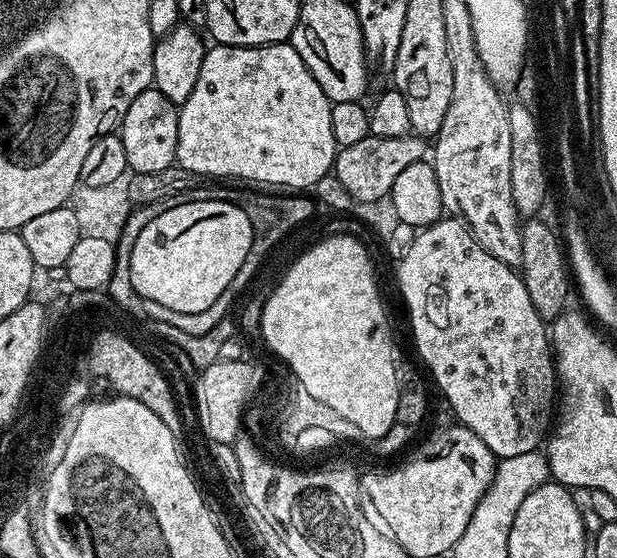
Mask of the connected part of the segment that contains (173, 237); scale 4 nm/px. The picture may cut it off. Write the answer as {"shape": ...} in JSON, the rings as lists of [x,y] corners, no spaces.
{"shape":[[[231,199],[182,204],[180,209],[163,213],[159,221],[151,221],[135,245],[135,261],[131,261],[131,273],[135,273],[135,285],[139,285],[140,298],[148,297],[161,307],[178,313],[200,313],[212,306],[213,301],[232,283],[245,257],[249,255],[257,230],[251,226],[251,217]]]}

